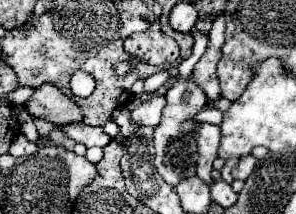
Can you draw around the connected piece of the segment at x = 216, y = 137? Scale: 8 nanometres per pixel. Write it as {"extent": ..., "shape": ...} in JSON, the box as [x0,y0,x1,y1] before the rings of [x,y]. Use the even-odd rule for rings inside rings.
{"extent":[194,123,220,185],"shape":[[[198,123],[194,131],[196,131],[196,147],[198,147],[196,175],[210,185],[212,183],[212,177],[210,177],[212,163],[216,159],[216,151],[220,145],[220,129],[218,129],[218,125]]]}

